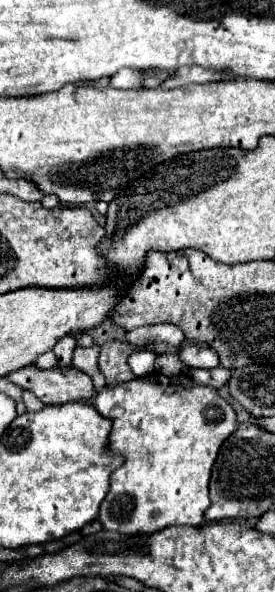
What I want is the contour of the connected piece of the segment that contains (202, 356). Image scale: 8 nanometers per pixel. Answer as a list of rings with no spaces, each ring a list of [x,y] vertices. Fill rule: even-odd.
[[[188,345],[188,347],[180,349],[178,357],[186,367],[216,367],[218,365],[216,353],[212,353],[212,349],[208,349],[208,347],[200,347],[200,345]]]

